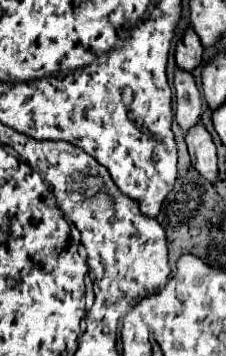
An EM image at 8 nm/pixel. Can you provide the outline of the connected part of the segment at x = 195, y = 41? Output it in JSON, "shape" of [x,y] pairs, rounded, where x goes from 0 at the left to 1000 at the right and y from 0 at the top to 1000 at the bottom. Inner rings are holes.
{"shape":[[[823,79],[805,112],[788,112],[788,124],[779,124],[779,180],[788,180],[788,191],[850,202],[867,185],[885,185],[894,146],[903,146],[903,135],[885,124],[885,107],[867,101],[867,90],[850,79]]]}

